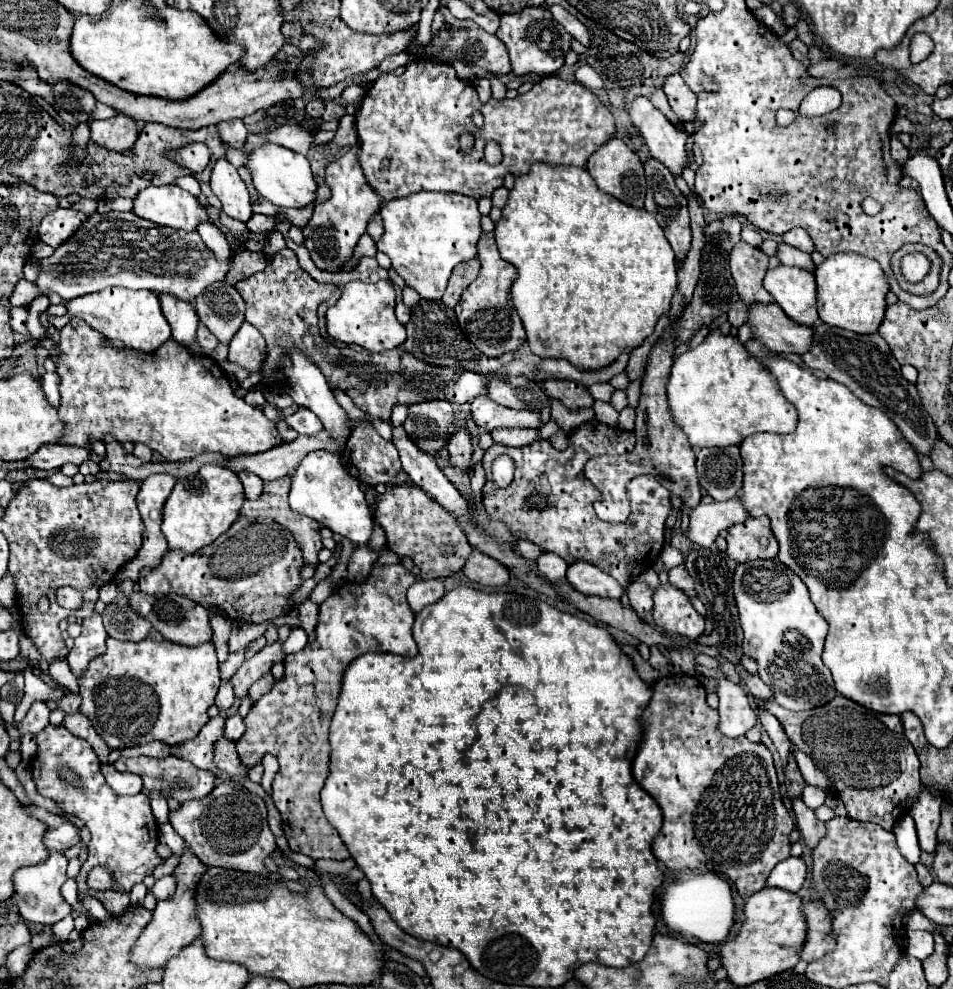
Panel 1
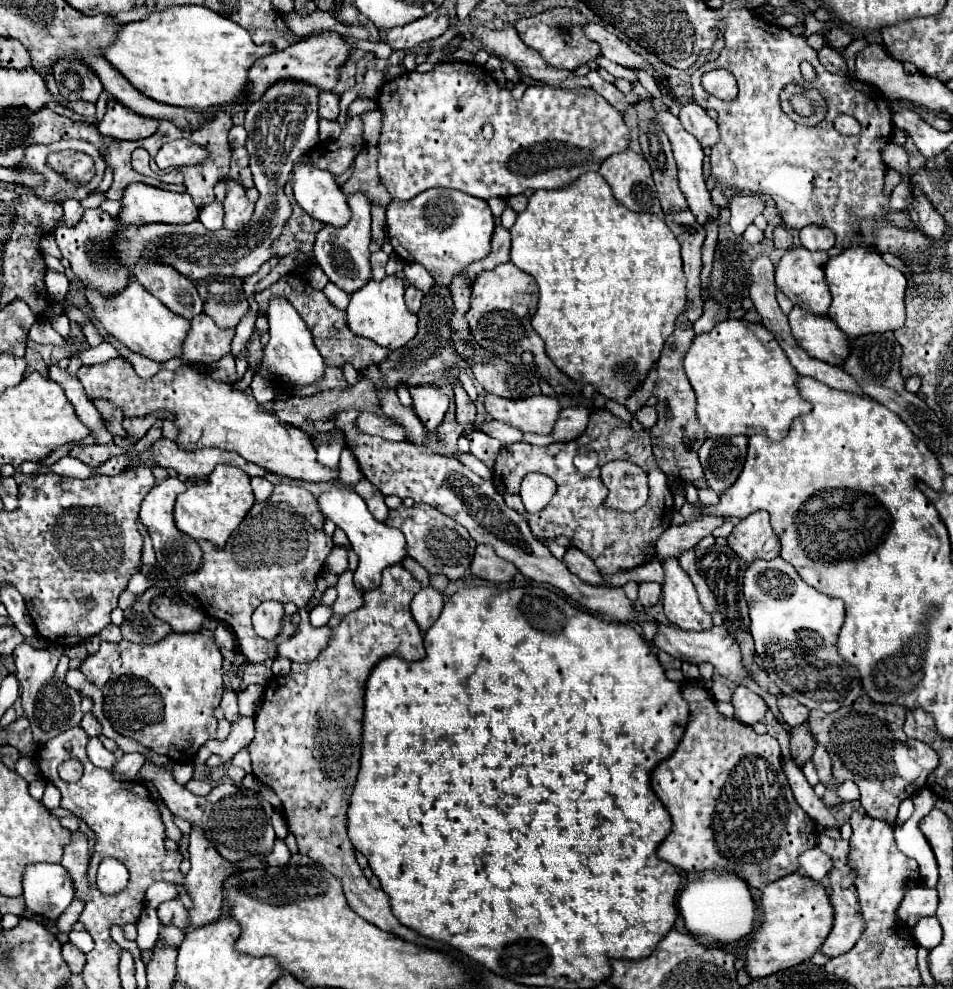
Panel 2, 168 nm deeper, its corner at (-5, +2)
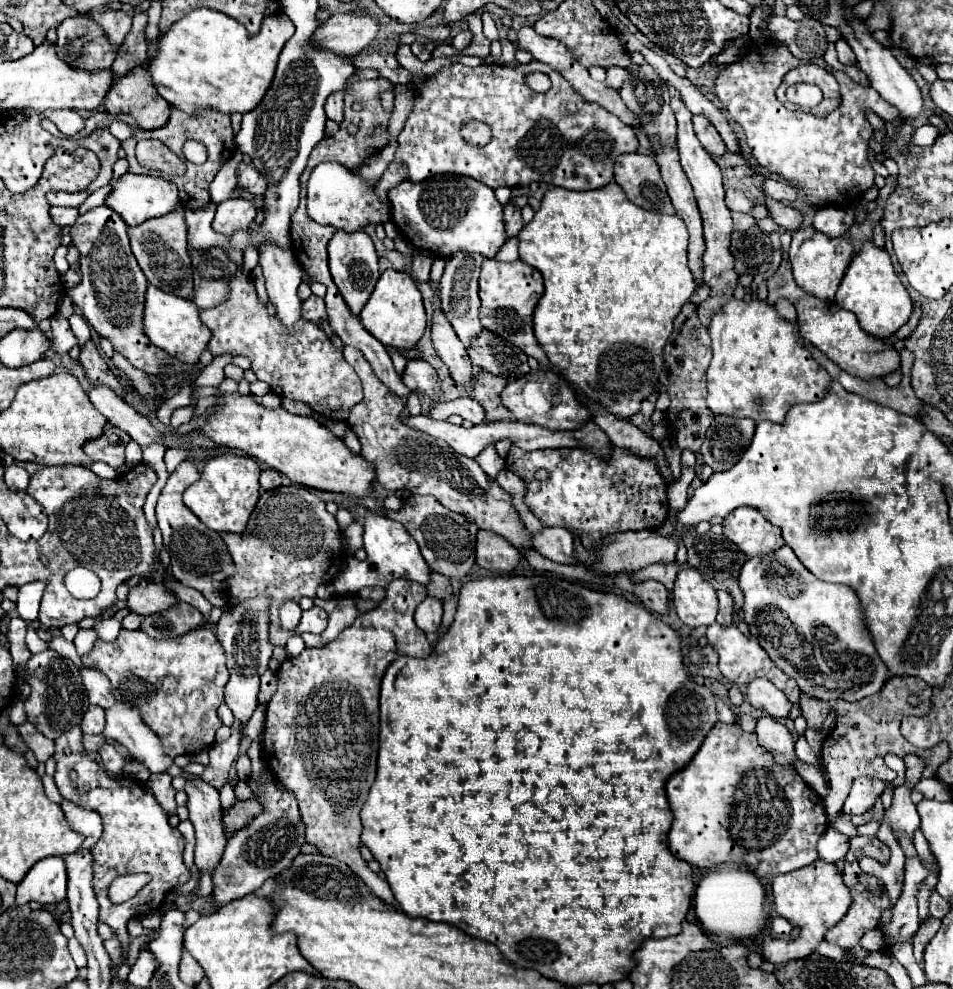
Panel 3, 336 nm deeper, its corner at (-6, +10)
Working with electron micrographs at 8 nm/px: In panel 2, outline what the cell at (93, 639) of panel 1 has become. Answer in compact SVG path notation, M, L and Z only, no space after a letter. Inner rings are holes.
M108 625L108 627L104 627L96 637L98 637L100 641L108 641L108 643L118 643L118 641L122 641L120 629L118 629L116 625Z

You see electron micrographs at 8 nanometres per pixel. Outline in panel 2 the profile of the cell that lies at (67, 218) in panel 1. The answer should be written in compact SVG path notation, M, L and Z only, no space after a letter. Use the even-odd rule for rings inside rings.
M86 209L76 225L60 225L54 229L54 237L58 241L62 257L70 261L72 271L88 289L96 287L98 291L120 291L120 287L128 283L130 275L124 275L124 271L116 271L116 267L112 267L112 259L108 259L106 255L106 251L110 249L112 227L116 227L116 219L112 219L108 213L104 213L102 209Z

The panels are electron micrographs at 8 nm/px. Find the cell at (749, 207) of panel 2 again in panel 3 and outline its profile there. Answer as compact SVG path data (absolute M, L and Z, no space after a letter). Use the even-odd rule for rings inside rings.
M767 179L765 183L765 193L777 201L795 201L797 199L797 193L799 189L795 185L789 185L785 181L773 181L773 179Z

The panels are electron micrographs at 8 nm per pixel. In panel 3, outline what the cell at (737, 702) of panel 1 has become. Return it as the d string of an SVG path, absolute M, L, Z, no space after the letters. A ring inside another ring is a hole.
M753 679L749 685L747 685L747 695L745 699L761 709L763 713L769 713L771 717L775 719L781 719L781 717L787 717L789 711L791 711L791 701L787 699L787 695L777 689L769 679Z

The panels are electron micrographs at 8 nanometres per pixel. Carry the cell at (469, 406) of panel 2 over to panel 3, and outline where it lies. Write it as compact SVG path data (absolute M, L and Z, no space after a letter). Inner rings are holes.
M437 309L431 319L431 339L433 347L439 353L439 357L445 361L445 365L451 371L451 377L455 379L457 385L471 385L471 375L473 375L473 365L467 355L467 349L459 341L457 333L449 325L445 313Z

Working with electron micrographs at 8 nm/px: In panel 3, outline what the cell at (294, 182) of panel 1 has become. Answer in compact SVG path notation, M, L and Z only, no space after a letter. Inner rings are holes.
M319 163L313 169L307 183L307 213L313 221L347 233L363 231L367 225L377 225L391 219L389 201L377 197L375 185L357 177L341 163Z

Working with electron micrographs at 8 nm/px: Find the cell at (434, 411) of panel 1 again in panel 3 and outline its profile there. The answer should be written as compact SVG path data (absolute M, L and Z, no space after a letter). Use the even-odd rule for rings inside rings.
M409 359L405 371L401 373L403 383L411 389L411 391L419 391L429 395L433 401L439 399L441 395L441 383L437 379L435 369L423 361L423 359Z

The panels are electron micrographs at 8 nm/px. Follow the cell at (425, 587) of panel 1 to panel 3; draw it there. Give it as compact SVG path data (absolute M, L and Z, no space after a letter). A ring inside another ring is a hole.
M427 597L415 611L415 623L425 633L437 633L443 617L443 605L439 599Z

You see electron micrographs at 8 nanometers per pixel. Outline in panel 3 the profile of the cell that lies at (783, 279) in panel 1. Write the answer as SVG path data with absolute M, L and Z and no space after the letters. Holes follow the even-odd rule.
M801 227L799 231L795 231L793 239L791 239L791 249L789 249L789 259L793 263L793 277L795 277L797 285L823 301L835 299L837 287L839 287L853 255L855 255L855 247L847 237L831 239L813 227Z

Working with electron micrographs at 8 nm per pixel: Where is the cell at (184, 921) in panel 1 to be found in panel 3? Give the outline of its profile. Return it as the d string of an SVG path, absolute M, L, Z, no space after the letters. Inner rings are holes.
M193 777L187 779L185 783L185 793L189 797L187 801L187 809L189 809L189 821L195 827L195 837L197 837L197 845L195 845L195 865L199 871L213 871L217 867L217 863L221 861L227 837L223 833L223 813L221 813L221 803L219 803L219 791L205 783L201 777Z

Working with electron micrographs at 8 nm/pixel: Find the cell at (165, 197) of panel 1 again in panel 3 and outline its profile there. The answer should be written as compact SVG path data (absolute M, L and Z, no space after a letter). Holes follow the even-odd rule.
M125 173L119 179L111 179L111 193L105 199L105 205L111 207L115 213L121 215L121 219L127 225L139 225L145 219L159 217L169 213L169 209L179 207L179 197L177 197L177 185L171 181L165 181L161 177L151 177L151 175L133 175Z

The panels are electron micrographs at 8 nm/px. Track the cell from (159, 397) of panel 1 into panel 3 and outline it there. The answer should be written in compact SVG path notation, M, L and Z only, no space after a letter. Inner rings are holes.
M239 393L219 397L215 409L217 411L201 429L201 433L215 443L247 453L267 467L287 475L295 485L331 493L345 493L359 499L371 493L371 483L375 481L373 463L365 461L361 455L351 453L341 437L327 431L327 427L313 417L291 415L283 407L269 411L263 405L255 403L251 395L243 397Z

